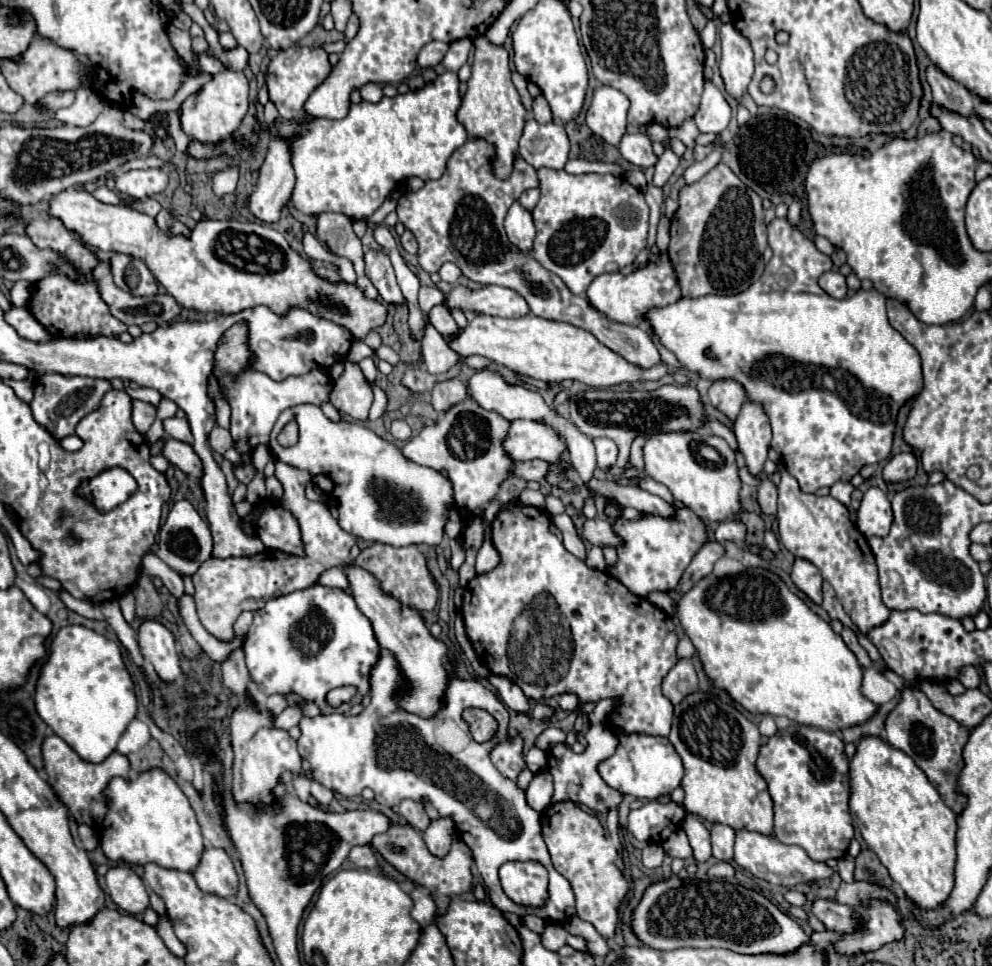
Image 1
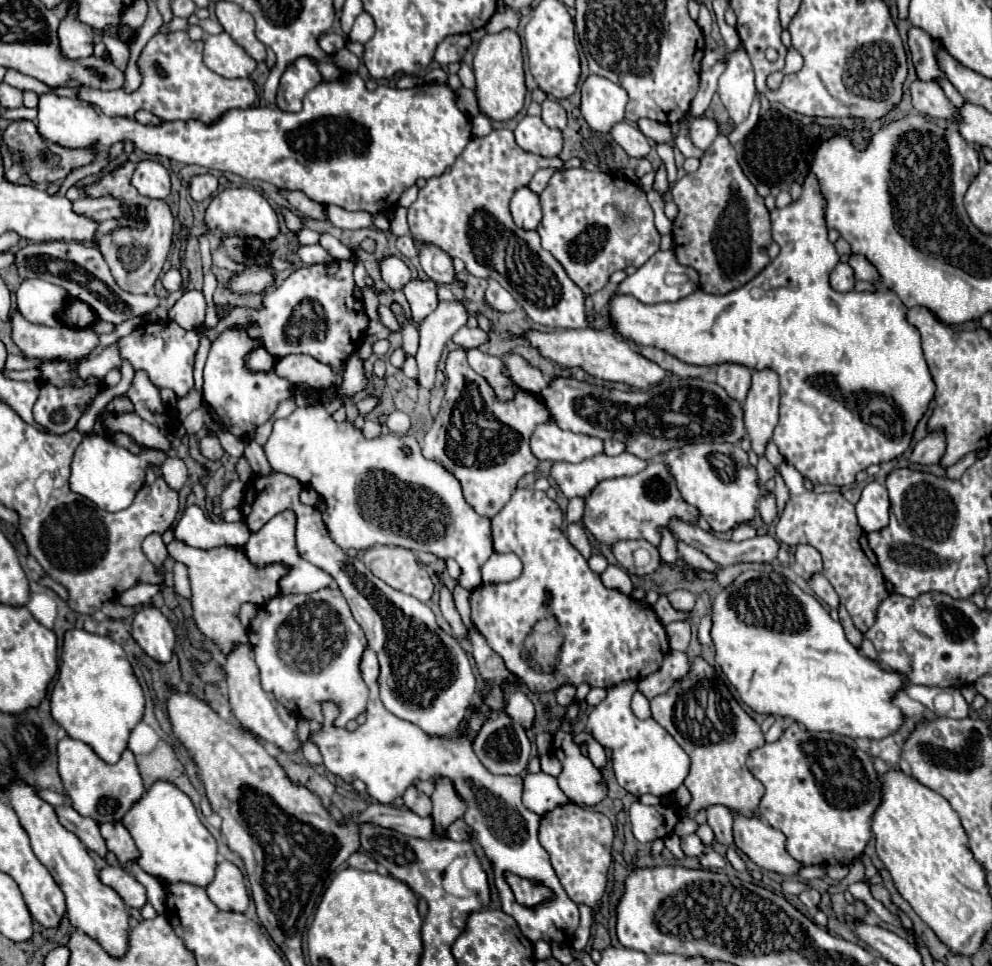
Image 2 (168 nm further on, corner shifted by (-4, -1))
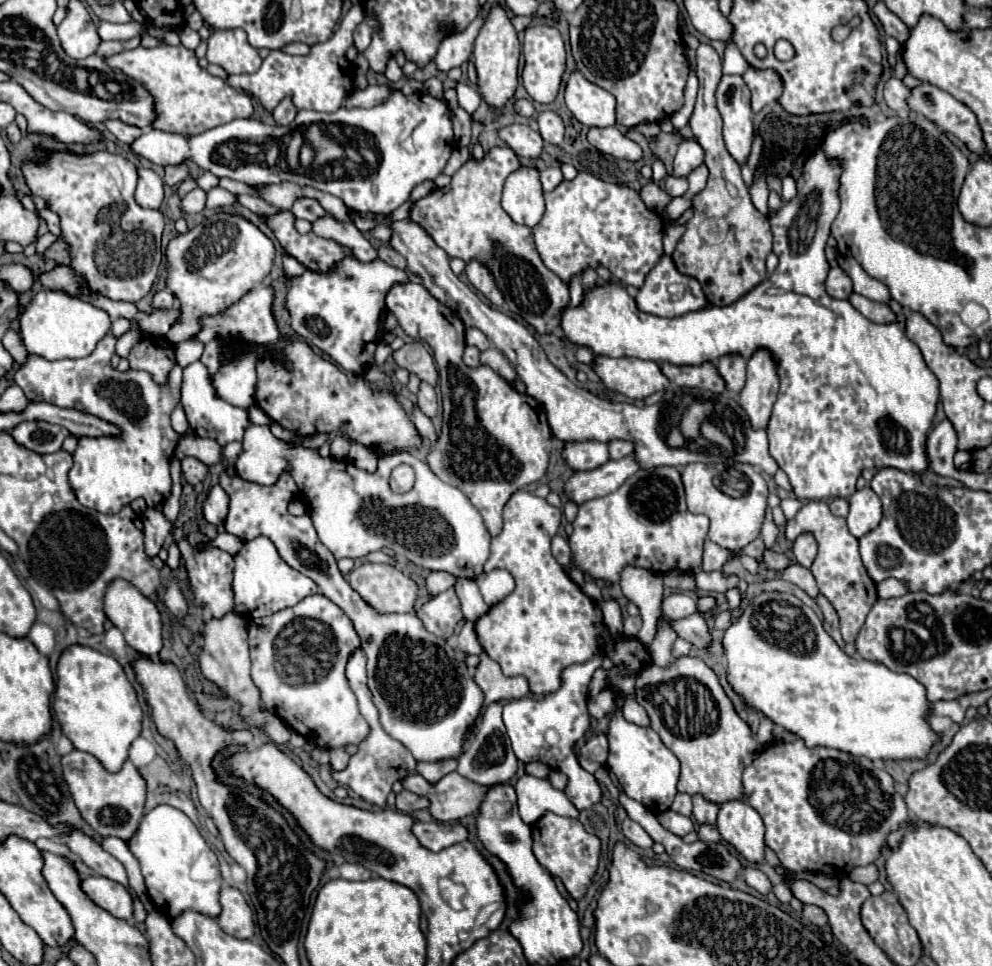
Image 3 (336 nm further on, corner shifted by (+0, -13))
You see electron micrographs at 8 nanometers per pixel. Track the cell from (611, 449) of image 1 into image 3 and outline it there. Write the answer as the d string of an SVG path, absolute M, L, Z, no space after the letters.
M614 439L610 441L610 457L612 459L622 459L626 455L634 453L634 443L624 441L624 439Z

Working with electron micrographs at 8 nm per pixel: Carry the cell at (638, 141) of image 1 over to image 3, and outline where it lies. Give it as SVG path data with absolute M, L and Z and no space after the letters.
M590 127L588 129L588 141L600 149L602 153L608 153L618 159L626 161L640 161L642 149L630 141L624 133L620 133L616 127Z

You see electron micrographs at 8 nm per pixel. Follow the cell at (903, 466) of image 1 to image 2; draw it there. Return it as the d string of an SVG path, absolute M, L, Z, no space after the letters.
M930 433L920 443L916 443L916 447L910 455L910 461L918 463L918 465L938 463L940 457L944 455L944 449L946 449L944 435L942 433Z

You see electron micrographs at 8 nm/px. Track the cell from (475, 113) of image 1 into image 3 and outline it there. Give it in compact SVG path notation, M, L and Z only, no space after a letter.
M492 5L474 43L474 65L478 71L478 87L486 103L502 107L514 95L518 85L518 57L520 57L520 41L516 37L512 21L504 7Z

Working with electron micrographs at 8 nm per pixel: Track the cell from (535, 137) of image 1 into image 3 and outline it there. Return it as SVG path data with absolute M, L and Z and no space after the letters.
M512 123L498 129L498 137L518 155L518 157L538 157L542 153L542 137L528 125Z

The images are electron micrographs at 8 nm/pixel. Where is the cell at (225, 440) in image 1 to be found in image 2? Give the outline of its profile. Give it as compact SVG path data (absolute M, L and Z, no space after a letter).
M212 433L202 435L202 439L200 439L200 451L202 451L204 457L214 459L214 461L224 455L224 449L222 449L222 445L218 443L218 437L212 435Z

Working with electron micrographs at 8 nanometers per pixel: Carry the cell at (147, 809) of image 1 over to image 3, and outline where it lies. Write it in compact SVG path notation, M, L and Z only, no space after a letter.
M158 805L152 809L142 817L128 847L140 863L146 891L156 911L164 913L168 919L176 919L182 911L198 911L212 919L218 917L218 911L222 911L222 905L218 903L218 891L222 887L218 859L196 825L180 809L170 805Z

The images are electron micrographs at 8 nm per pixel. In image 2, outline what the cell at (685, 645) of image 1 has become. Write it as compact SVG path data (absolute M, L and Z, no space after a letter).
M710 615L702 617L700 627L698 627L698 643L702 643L702 645L712 645L712 639L710 639L710 625L712 625Z

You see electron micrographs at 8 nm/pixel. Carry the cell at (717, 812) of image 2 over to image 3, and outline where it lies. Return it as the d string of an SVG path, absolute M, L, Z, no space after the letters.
M694 795L692 797L694 801L694 819L698 823L710 823L710 825L716 825L716 815L718 815L718 805L716 803L710 803L708 799L704 799L702 795Z

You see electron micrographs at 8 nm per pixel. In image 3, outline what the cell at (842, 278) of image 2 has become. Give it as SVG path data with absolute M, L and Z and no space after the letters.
M834 267L828 271L826 291L834 299L848 299L852 293L852 279L840 267Z

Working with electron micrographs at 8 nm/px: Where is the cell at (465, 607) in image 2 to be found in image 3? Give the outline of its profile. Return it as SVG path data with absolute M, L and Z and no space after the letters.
M446 589L444 593L438 593L430 597L420 609L416 609L418 619L422 619L426 631L448 639L454 633L454 627L462 619L460 601L454 589Z

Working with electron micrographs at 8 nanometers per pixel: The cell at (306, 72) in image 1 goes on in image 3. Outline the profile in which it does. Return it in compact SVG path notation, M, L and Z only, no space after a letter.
M288 97L284 101L280 101L280 105L272 111L272 115L274 115L274 119L276 119L278 125L290 125L294 121L296 113L298 111L296 111L296 107L292 105L292 101Z

